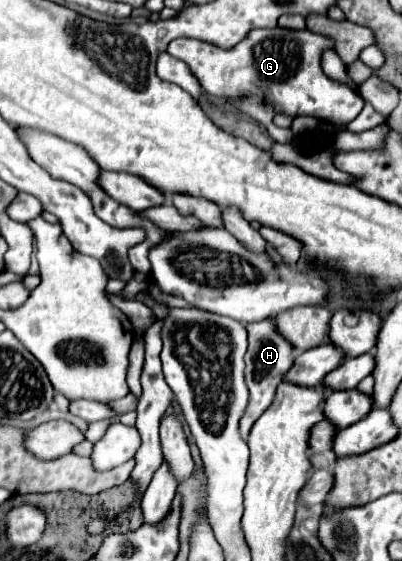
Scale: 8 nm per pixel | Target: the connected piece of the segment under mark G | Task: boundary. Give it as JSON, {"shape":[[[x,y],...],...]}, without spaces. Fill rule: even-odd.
{"shape":[[[283,27],[253,29],[231,49],[221,49],[195,39],[175,39],[167,47],[173,57],[187,63],[207,95],[233,99],[235,95],[255,93],[261,99],[267,99],[277,113],[293,117],[311,115],[341,125],[353,121],[361,113],[363,99],[347,85],[339,85],[323,73],[321,55],[327,49],[335,49],[335,43],[329,37],[309,29],[295,31]]]}

